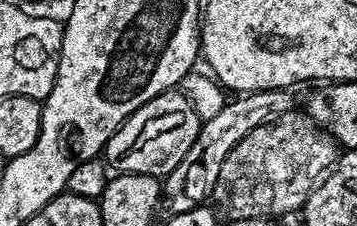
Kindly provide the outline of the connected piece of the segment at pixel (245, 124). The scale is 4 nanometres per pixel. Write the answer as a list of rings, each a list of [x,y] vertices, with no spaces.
[[[266,89],[264,92],[256,92],[233,98],[225,102],[220,112],[203,122],[201,131],[197,133],[196,141],[189,148],[188,154],[180,161],[172,172],[163,178],[163,200],[165,202],[174,199],[184,199],[192,205],[201,204],[206,197],[211,198],[216,183],[219,181],[220,169],[228,152],[236,145],[244,135],[268,120],[273,120],[281,114],[291,113],[296,108],[295,90]]]

